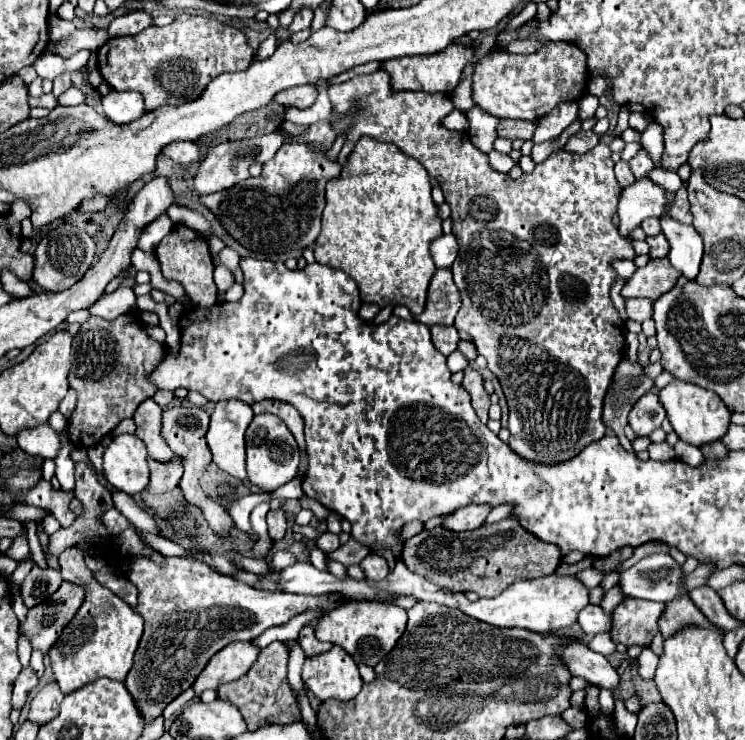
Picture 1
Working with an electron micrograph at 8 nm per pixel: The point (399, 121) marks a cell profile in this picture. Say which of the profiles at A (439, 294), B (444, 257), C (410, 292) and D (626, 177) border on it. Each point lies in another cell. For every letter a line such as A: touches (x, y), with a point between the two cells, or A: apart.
A: touches (459, 293)
B: touches (458, 248)
C: touches (394, 146)
D: touches (616, 177)

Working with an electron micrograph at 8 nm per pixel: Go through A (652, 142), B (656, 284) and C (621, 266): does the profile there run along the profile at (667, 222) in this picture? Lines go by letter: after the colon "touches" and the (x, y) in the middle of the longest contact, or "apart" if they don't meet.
A: apart
B: touches (673, 266)
C: apart

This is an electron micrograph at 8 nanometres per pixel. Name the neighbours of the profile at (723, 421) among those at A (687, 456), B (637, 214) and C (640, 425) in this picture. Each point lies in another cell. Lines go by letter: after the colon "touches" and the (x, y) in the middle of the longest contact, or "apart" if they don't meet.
A: touches (689, 443)
B: apart
C: touches (661, 404)

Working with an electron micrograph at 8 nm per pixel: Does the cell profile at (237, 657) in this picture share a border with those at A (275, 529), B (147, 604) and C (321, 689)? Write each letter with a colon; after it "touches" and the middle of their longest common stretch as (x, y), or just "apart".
A: apart
B: touches (216, 653)
C: apart

